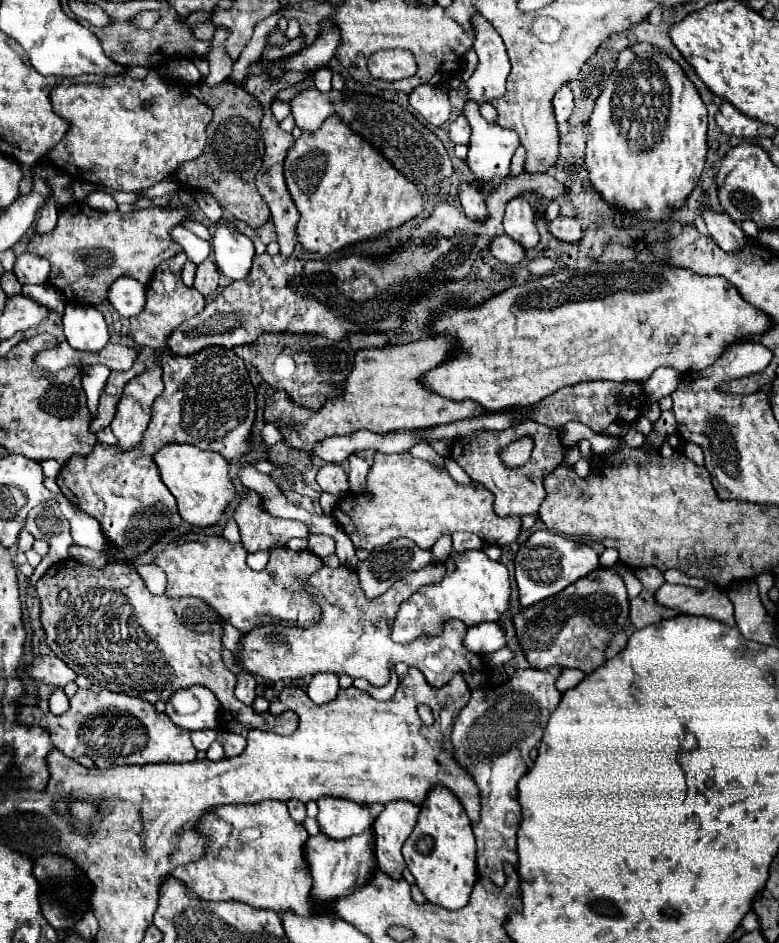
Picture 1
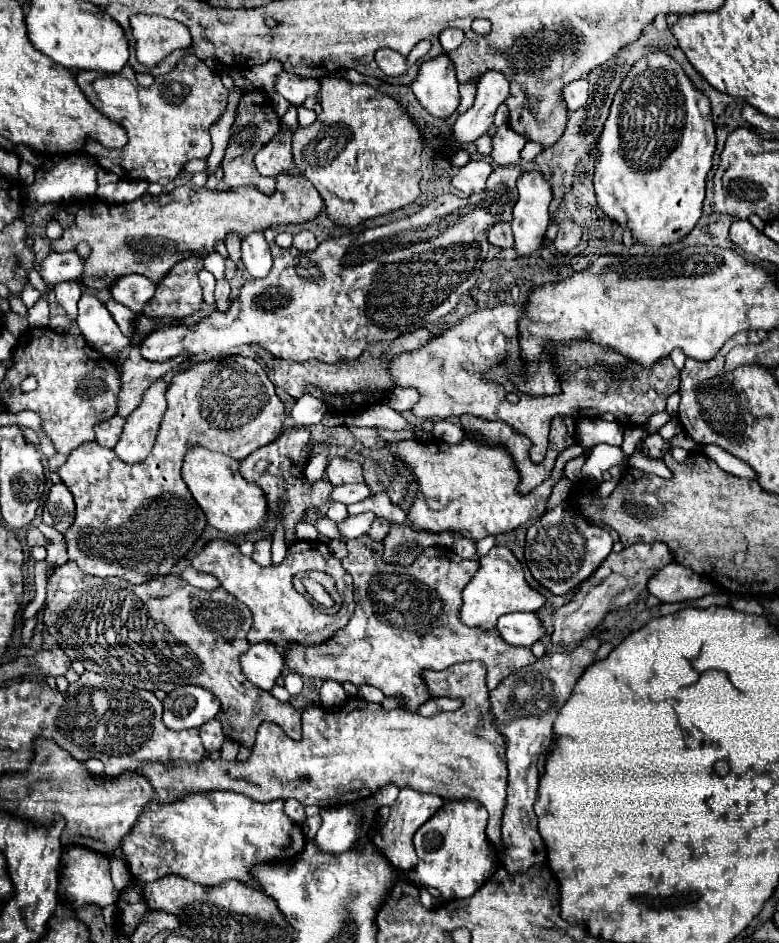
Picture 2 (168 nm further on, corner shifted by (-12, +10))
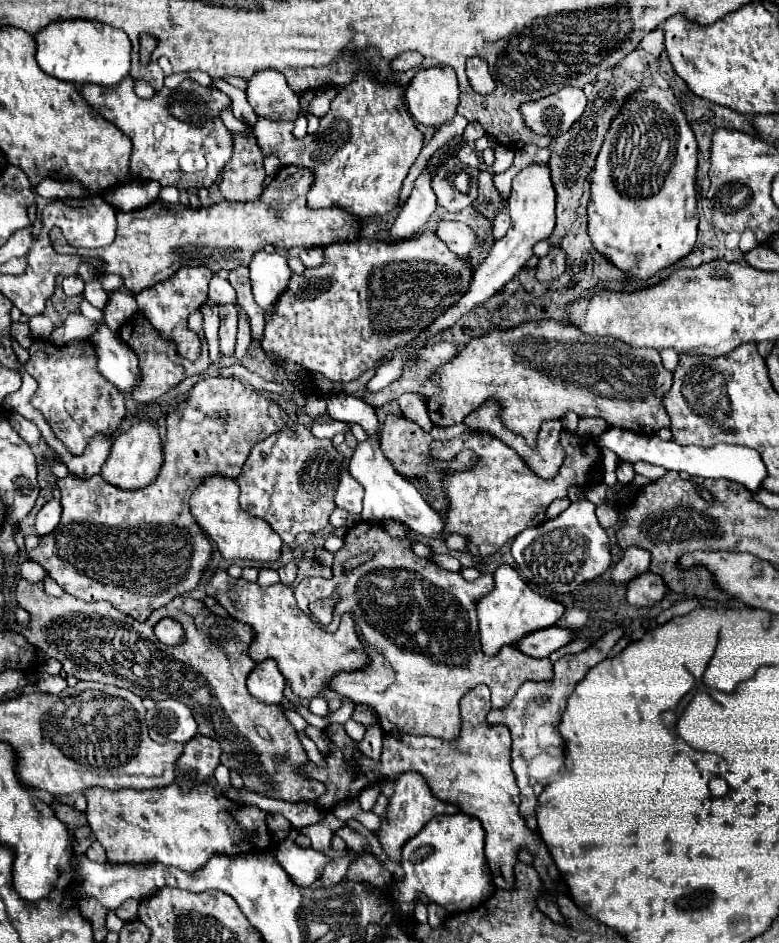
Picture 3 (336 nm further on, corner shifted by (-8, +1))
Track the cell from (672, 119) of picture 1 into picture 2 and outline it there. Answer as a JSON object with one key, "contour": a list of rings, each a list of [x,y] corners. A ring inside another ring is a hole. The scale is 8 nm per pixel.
{"contour":[[[666,52],[642,56],[620,84],[610,116],[604,122],[594,158],[594,188],[598,206],[606,216],[632,230],[636,240],[648,246],[664,246],[684,238],[702,216],[706,176],[716,150],[716,128],[710,120],[710,100],[686,76],[680,64]]]}

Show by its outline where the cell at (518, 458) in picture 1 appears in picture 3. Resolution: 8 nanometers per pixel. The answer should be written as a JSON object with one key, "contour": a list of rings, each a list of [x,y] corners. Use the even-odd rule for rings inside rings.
{"contour":[[[552,319],[530,321],[508,331],[498,329],[472,339],[458,357],[438,371],[434,381],[442,387],[440,395],[428,399],[428,413],[434,425],[448,427],[462,423],[466,415],[478,409],[486,399],[494,397],[502,403],[502,421],[514,429],[514,433],[522,433],[530,445],[534,445],[542,421],[560,419],[566,411],[574,411],[578,417],[600,417],[610,427],[630,429],[642,435],[654,435],[660,429],[670,427],[662,397],[672,387],[672,373],[664,369],[656,349],[636,349],[614,337],[590,337],[570,323]]]}

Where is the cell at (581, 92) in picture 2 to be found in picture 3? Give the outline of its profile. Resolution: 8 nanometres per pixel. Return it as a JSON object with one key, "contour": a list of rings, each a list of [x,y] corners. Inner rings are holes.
{"contour":[[[564,87],[550,97],[542,97],[536,101],[526,101],[518,107],[522,121],[528,129],[538,135],[558,137],[566,133],[574,121],[586,109],[586,95],[582,89]]]}

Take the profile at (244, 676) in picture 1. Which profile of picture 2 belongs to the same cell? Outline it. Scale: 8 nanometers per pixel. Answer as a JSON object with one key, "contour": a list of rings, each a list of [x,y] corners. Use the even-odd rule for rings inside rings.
{"contour":[[[258,642],[250,644],[250,648],[240,656],[240,664],[242,672],[254,686],[272,690],[274,680],[284,668],[284,656],[272,642]]]}

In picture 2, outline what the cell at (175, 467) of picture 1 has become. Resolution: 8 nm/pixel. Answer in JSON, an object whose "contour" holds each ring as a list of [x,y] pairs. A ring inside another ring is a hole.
{"contour":[[[196,446],[186,452],[184,456],[184,466],[182,466],[182,476],[184,482],[188,484],[194,500],[206,514],[206,520],[210,526],[236,536],[236,534],[246,534],[250,530],[256,530],[264,516],[266,516],[266,498],[264,492],[258,484],[248,482],[240,474],[240,462],[234,458],[206,450],[202,446]]]}

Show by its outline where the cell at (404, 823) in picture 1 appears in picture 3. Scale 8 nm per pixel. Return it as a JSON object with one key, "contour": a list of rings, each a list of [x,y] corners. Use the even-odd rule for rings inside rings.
{"contour":[[[408,771],[408,773],[402,773],[396,777],[394,781],[394,793],[390,797],[390,805],[388,805],[388,821],[382,821],[382,827],[380,827],[380,845],[382,849],[386,851],[386,855],[392,859],[392,861],[400,861],[400,853],[402,853],[402,847],[404,843],[414,837],[432,817],[436,815],[450,815],[450,813],[458,813],[460,807],[454,805],[454,803],[446,803],[446,801],[440,801],[432,795],[428,783],[422,779],[420,773],[414,773],[414,771]]]}

